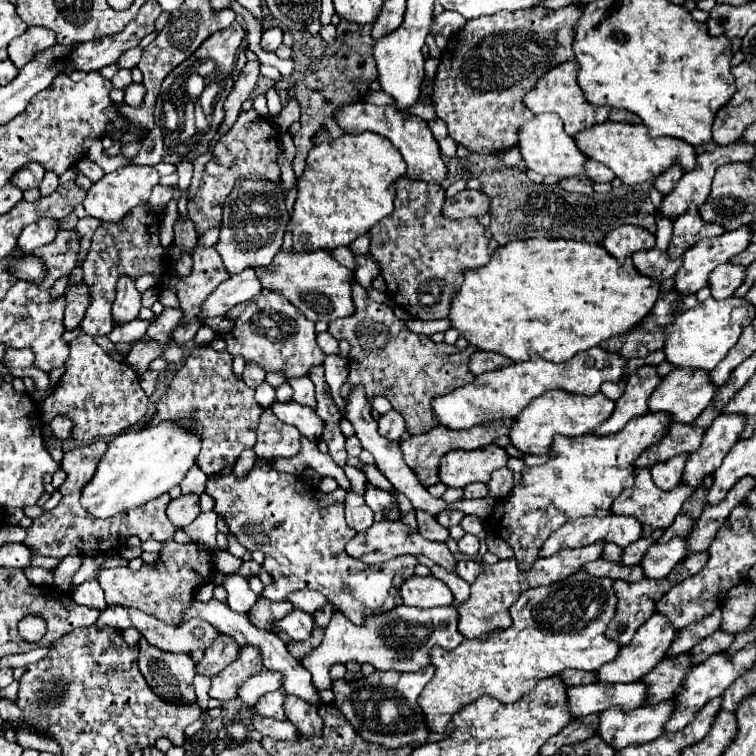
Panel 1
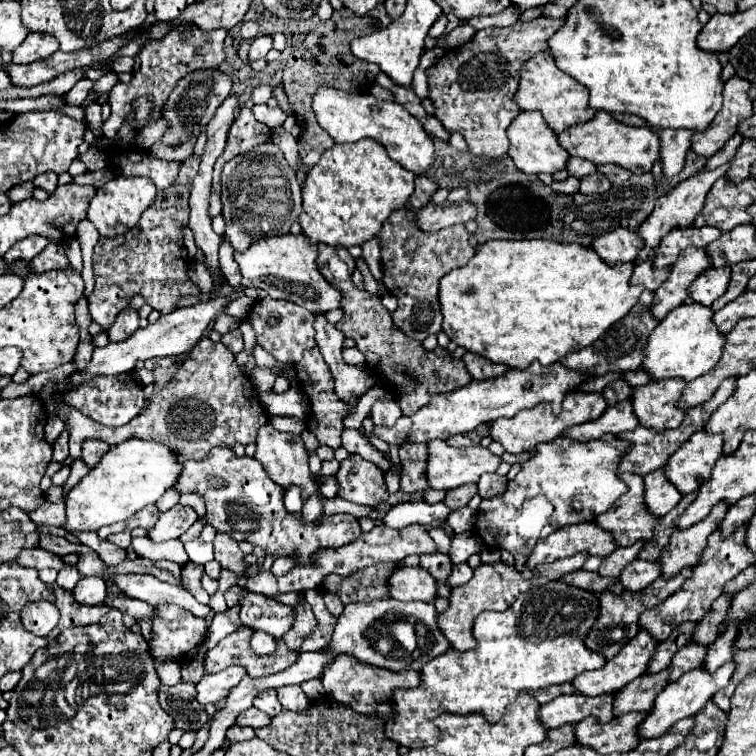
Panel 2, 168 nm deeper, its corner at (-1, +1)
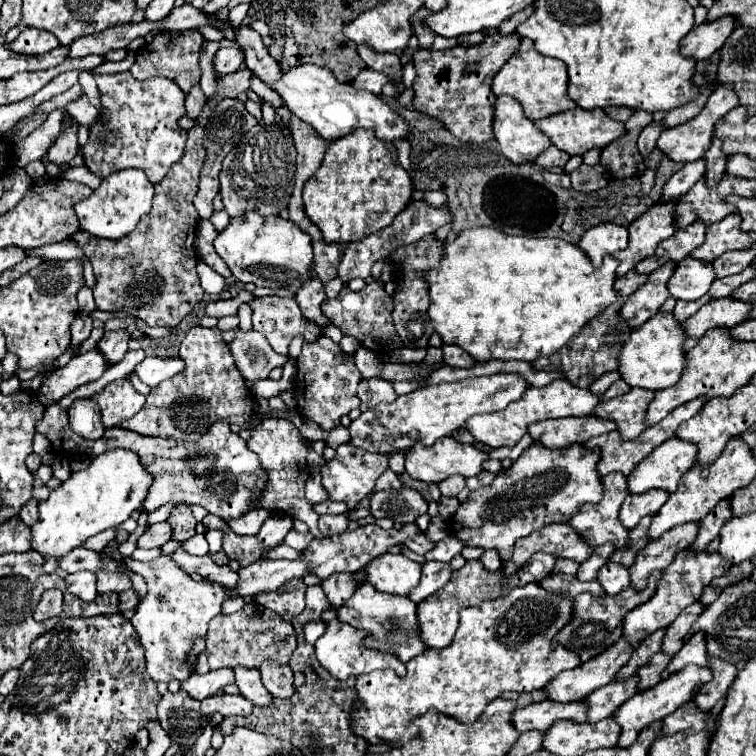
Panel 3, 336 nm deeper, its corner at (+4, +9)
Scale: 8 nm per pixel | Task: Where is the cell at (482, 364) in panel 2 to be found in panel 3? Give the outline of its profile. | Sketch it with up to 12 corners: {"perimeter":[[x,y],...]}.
{"perimeter":[[443,344],[443,360],[455,368],[471,368],[475,360],[459,346]]}

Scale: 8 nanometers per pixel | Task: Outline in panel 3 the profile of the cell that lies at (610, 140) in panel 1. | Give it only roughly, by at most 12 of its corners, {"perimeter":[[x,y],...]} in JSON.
{"perimeter":[[573,108],[535,126],[573,154],[605,148],[625,134],[601,108]]}

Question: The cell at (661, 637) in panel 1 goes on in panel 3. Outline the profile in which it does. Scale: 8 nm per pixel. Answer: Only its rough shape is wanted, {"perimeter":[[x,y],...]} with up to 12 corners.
{"perimeter":[[619,638],[599,656],[557,674],[543,692],[577,702],[615,680],[633,648]]}

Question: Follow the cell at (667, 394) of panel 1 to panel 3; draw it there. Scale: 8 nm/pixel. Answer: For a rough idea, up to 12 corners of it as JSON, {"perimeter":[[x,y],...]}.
{"perimeter":[[631,388],[601,400],[593,416],[613,420],[623,440],[645,430],[655,392]]}

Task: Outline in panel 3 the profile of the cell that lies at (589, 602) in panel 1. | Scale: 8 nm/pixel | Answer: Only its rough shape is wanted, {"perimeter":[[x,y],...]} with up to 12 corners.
{"perimeter":[[539,584],[463,608],[453,642],[357,676],[351,730],[403,746],[581,664],[573,600]]}

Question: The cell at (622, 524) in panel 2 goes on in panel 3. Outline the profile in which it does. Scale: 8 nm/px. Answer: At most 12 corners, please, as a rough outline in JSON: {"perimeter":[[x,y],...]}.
{"perimeter":[[603,476],[603,498],[583,504],[567,522],[591,548],[623,548],[619,522],[625,476]]}

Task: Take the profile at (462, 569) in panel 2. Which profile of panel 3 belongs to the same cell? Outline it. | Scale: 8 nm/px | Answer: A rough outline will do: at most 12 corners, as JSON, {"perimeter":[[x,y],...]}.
{"perimeter":[[425,562],[407,598],[421,602],[449,582],[447,562]]}

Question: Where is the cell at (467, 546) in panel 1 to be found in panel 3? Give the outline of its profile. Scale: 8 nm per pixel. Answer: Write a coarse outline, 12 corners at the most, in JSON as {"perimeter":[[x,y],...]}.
{"perimeter":[[447,536],[425,554],[425,560],[451,562],[461,542]]}

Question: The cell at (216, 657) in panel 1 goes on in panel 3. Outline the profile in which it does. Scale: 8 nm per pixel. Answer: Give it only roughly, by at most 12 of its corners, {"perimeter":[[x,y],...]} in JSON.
{"perimeter":[[245,604],[209,622],[209,668],[289,660],[293,626]]}

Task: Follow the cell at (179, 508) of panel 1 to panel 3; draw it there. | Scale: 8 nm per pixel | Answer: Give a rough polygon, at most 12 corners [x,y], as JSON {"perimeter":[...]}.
{"perimeter":[[169,524],[149,526],[137,548],[161,548],[171,538]]}

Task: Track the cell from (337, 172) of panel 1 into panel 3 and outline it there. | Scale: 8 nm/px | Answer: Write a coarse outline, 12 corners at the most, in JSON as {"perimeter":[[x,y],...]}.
{"perimeter":[[359,128],[303,188],[327,244],[389,226],[411,202],[393,146]]}

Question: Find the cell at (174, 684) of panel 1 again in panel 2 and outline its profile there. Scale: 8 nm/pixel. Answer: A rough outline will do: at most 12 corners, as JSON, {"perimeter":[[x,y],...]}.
{"perimeter":[[160,684],[162,708],[176,728],[200,730],[208,716],[196,684]]}

